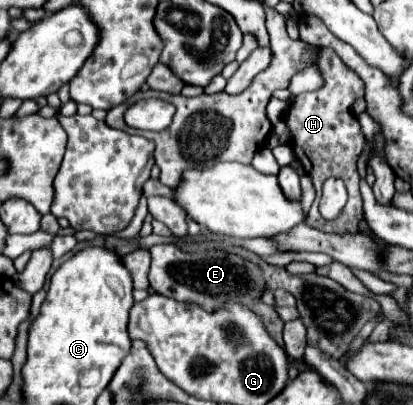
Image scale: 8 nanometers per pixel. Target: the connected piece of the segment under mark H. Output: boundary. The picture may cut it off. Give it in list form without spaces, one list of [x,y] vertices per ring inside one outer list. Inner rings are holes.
[[[328,47],[320,49],[318,67],[320,67],[324,81],[326,81],[324,87],[320,87],[314,93],[300,93],[294,99],[294,103],[290,105],[290,111],[286,117],[286,125],[292,133],[294,147],[298,149],[298,151],[294,151],[294,155],[302,163],[304,171],[314,179],[314,187],[316,187],[316,201],[306,217],[306,223],[310,227],[316,227],[316,229],[326,231],[326,233],[346,233],[346,231],[356,233],[358,221],[362,219],[362,197],[358,191],[360,179],[358,179],[356,159],[364,149],[364,135],[362,135],[358,119],[352,115],[352,103],[356,97],[364,95],[364,83]],[[330,177],[338,177],[346,183],[348,203],[336,219],[324,221],[324,217],[320,217],[320,213],[318,213],[318,201],[322,195],[322,183]]]

